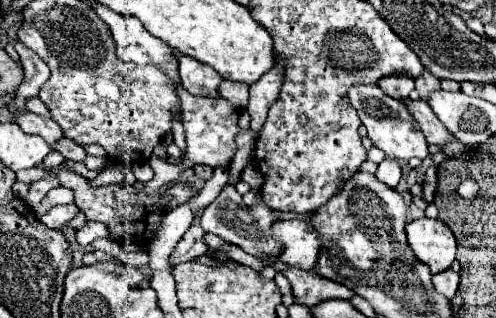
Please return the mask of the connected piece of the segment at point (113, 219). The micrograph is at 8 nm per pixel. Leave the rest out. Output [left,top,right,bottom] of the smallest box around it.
[50,165,198,247]

